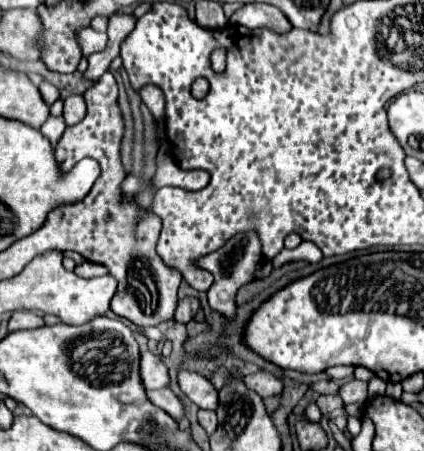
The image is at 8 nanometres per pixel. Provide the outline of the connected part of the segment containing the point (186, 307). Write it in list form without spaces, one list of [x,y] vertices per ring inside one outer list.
[[[181,298],[179,300],[179,306],[177,306],[177,312],[175,312],[175,322],[181,322],[181,324],[187,324],[195,318],[199,310],[199,300],[197,298]]]

